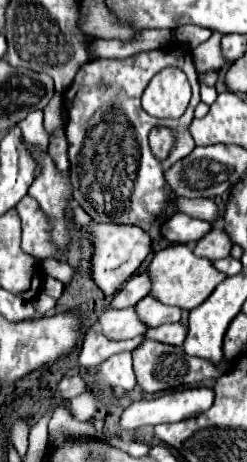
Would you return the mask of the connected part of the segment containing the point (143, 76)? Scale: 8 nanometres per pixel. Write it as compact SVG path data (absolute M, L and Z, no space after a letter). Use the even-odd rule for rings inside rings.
M184 46L172 48L172 52L140 52L130 58L100 58L84 64L72 82L72 88L64 94L64 108L66 108L66 138L68 138L68 158L70 158L70 180L74 188L74 200L84 208L84 212L94 222L108 222L108 224L124 224L124 226L140 226L142 222L152 224L160 218L166 208L176 200L174 190L168 186L164 172L172 168L178 160L188 156L194 150L194 140L188 134L188 124L194 118L194 108L200 102L200 86L198 86L198 72L192 68L192 54ZM174 66L180 68L192 86L192 100L188 110L178 120L160 120L146 114L140 106L142 90L148 86L150 78L160 70ZM154 126L168 126L178 130L178 140L170 156L160 162L152 156L148 146L148 132Z

